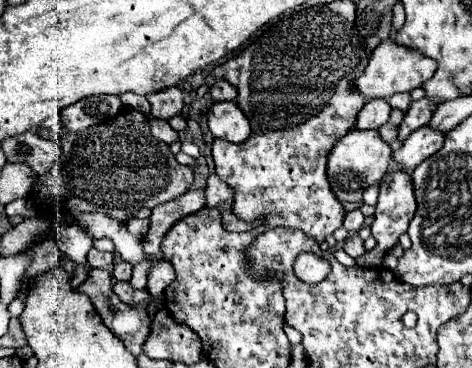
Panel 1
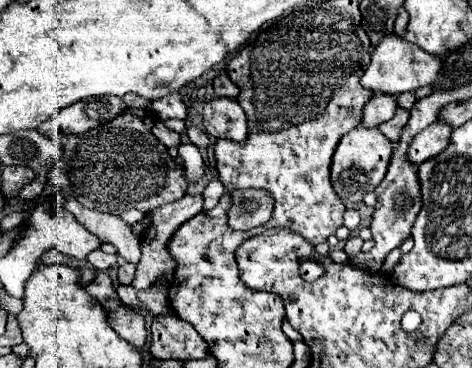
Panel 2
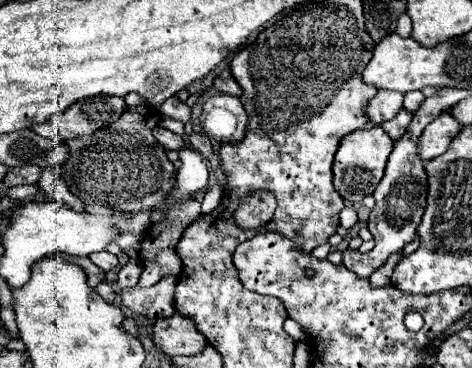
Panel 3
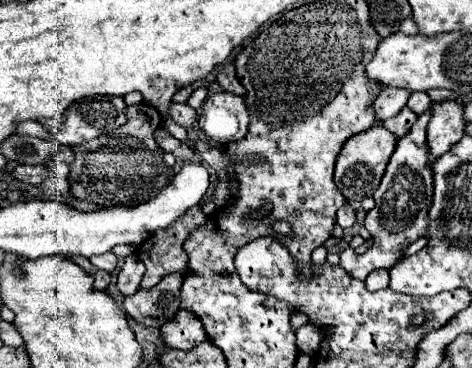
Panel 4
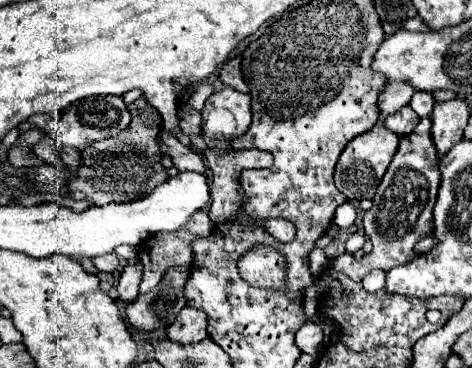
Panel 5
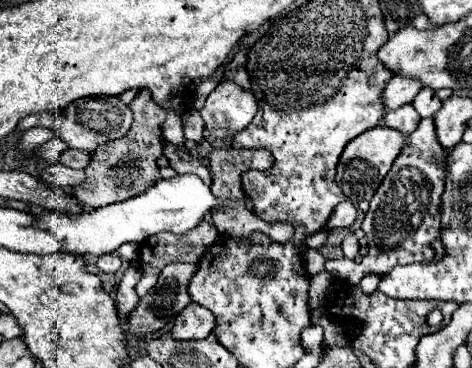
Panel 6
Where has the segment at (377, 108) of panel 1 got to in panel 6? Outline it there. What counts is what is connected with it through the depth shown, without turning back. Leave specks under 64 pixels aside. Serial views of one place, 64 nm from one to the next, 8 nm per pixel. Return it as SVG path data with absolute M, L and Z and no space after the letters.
M394 76L384 90L384 106L388 110L396 110L402 104L412 102L420 90L420 80L412 80L410 76Z

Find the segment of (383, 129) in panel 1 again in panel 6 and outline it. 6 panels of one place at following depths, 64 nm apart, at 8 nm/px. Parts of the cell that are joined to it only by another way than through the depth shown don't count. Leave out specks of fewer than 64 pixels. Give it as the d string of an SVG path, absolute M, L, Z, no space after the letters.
M404 104L392 112L386 112L384 116L384 124L388 128L400 130L402 134L410 134L418 126L418 122L420 122L420 114L412 104Z

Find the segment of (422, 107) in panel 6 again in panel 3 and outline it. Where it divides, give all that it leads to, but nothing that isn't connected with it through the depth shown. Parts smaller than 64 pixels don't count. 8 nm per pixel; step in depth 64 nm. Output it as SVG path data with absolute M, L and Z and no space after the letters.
M406 92L406 96L404 96L404 108L410 112L416 112L422 102L424 102L422 92Z

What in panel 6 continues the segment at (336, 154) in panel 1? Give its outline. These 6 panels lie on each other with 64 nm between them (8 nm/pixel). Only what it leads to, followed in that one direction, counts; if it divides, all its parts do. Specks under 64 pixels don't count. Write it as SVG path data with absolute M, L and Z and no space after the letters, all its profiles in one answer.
M376 126L364 134L356 136L352 142L348 142L348 146L344 148L344 152L340 156L338 174L336 174L336 182L342 188L346 200L350 200L352 204L358 204L360 200L372 200L374 192L378 190L384 176L390 172L390 168L392 168L394 160L398 158L398 154L402 152L404 144L406 144L406 136L388 126Z

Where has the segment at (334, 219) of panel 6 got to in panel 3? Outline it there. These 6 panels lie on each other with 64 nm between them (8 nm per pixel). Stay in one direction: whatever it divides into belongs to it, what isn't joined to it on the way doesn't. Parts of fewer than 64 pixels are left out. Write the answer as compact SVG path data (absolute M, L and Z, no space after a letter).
M346 206L346 208L340 212L340 226L344 226L344 228L352 228L356 222L358 222L358 218L356 218L356 210L350 208L350 206Z

